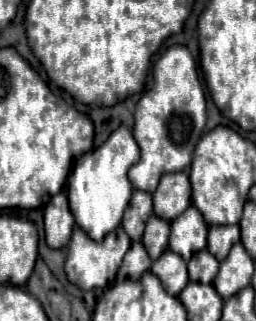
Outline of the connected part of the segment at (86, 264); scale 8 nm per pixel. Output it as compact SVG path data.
M120 226L114 232L110 232L102 242L94 242L92 238L88 238L88 234L82 228L74 228L64 264L66 276L72 284L76 284L82 290L94 290L94 288L104 290L106 286L110 286L110 282L114 282L118 266L128 248L130 248L130 238L126 238L126 232Z

